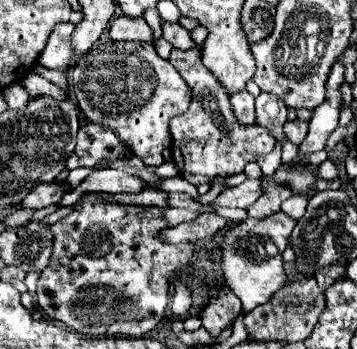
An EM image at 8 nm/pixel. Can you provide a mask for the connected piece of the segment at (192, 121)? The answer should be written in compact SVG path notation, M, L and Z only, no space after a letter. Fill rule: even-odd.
M173 50L169 62L177 68L183 80L193 90L191 106L185 114L175 116L169 124L173 146L171 156L179 174L191 184L205 184L213 176L231 176L245 168L247 162L253 160L255 154L269 154L273 150L273 136L257 126L243 126L235 120L229 94L225 88L213 78L213 74L201 64L201 52L197 50Z

